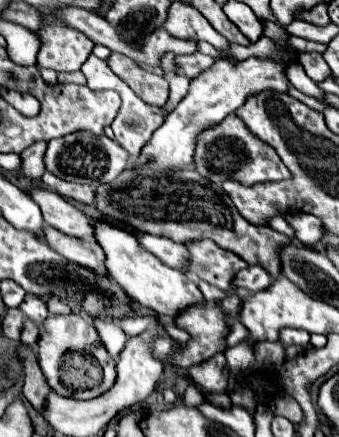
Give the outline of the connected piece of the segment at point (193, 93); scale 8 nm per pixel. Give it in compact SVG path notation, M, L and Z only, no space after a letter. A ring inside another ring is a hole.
M248 58L238 64L220 62L214 60L212 68L206 72L200 72L196 78L190 80L190 90L186 98L166 116L164 124L152 134L150 142L142 148L138 164L146 164L152 160L158 168L178 168L182 170L186 164L194 160L194 148L196 140L202 134L202 130L212 128L214 124L220 124L228 114L232 114L236 108L240 108L246 100L246 96L272 90L272 92L286 92L290 88L284 68L288 64L276 64L272 60L258 60Z

